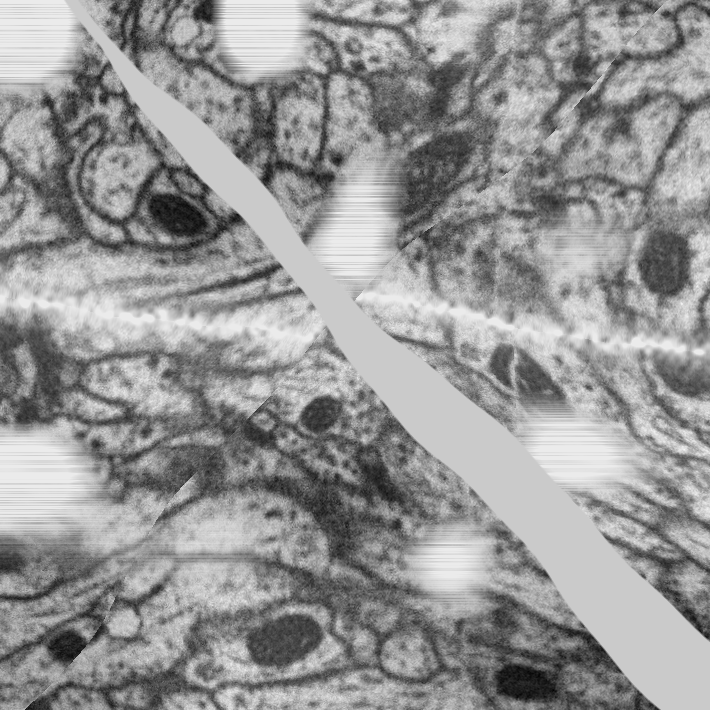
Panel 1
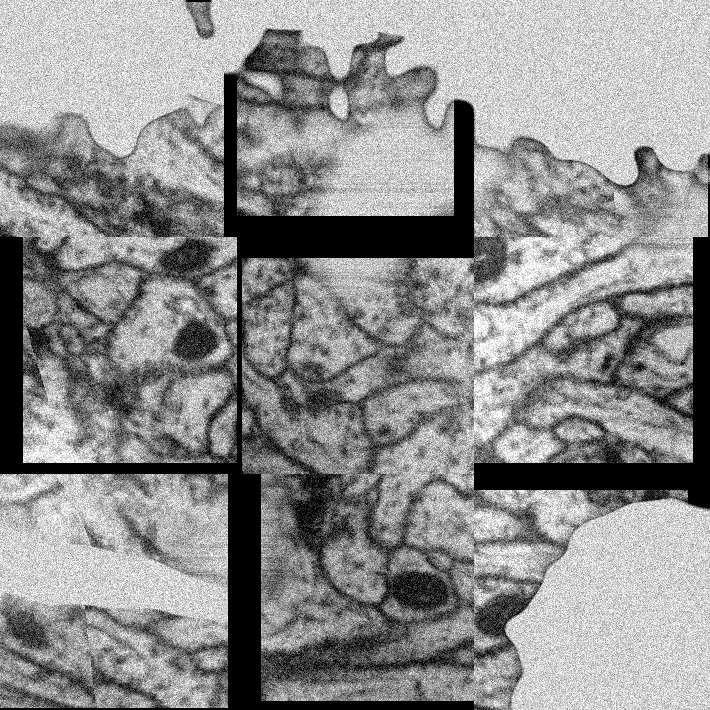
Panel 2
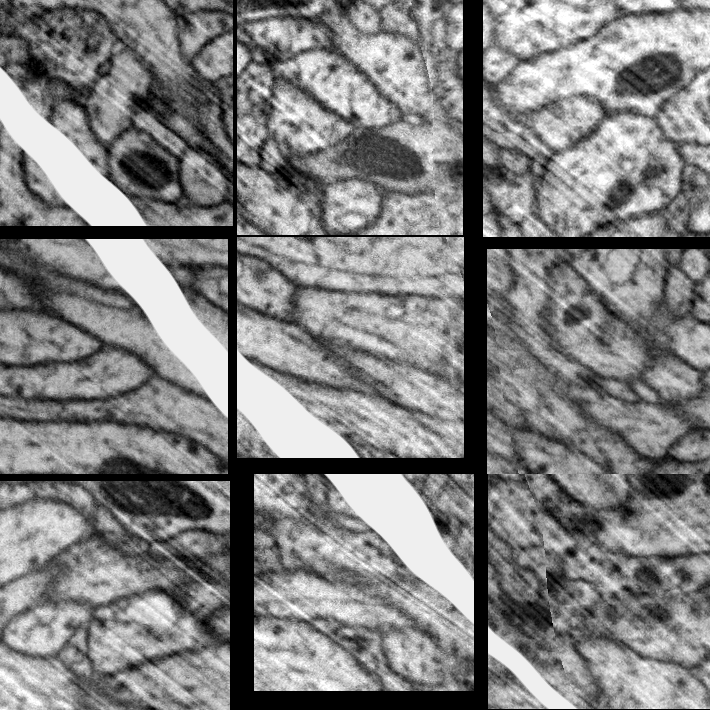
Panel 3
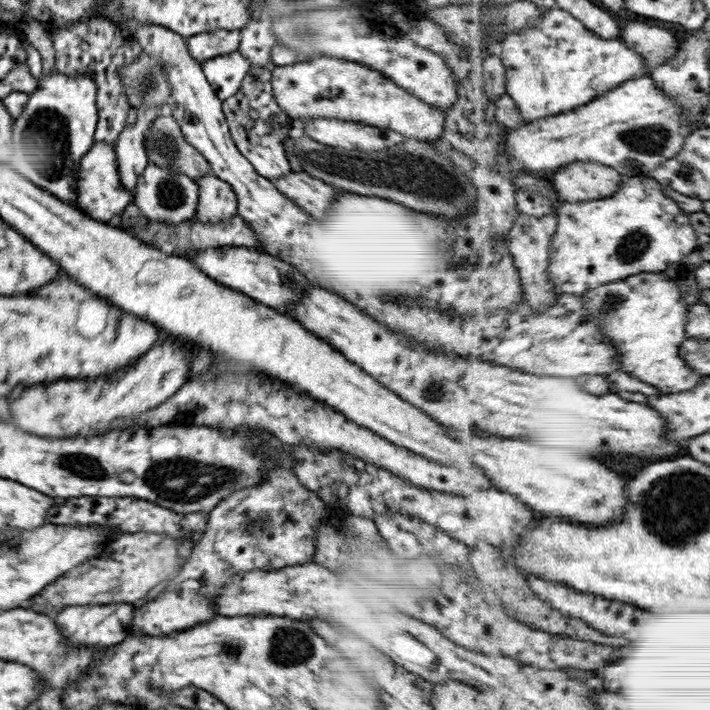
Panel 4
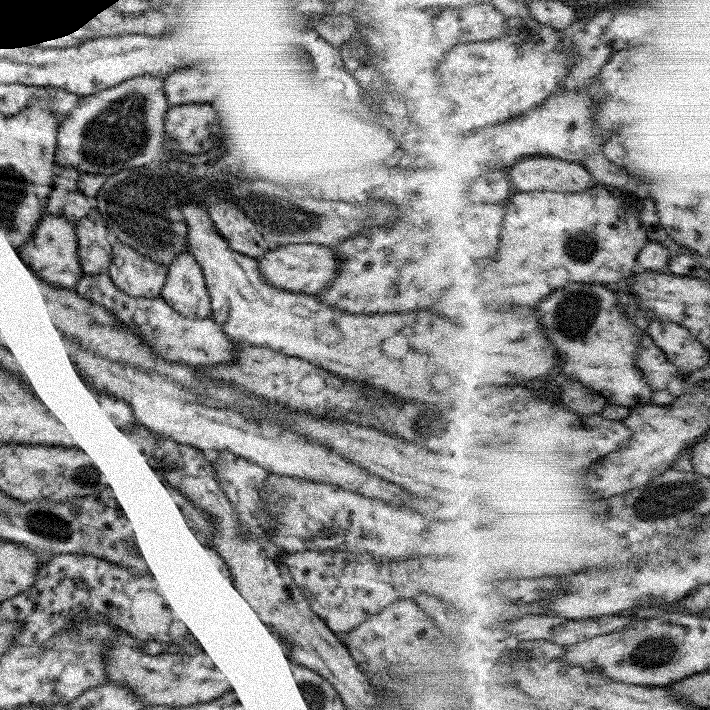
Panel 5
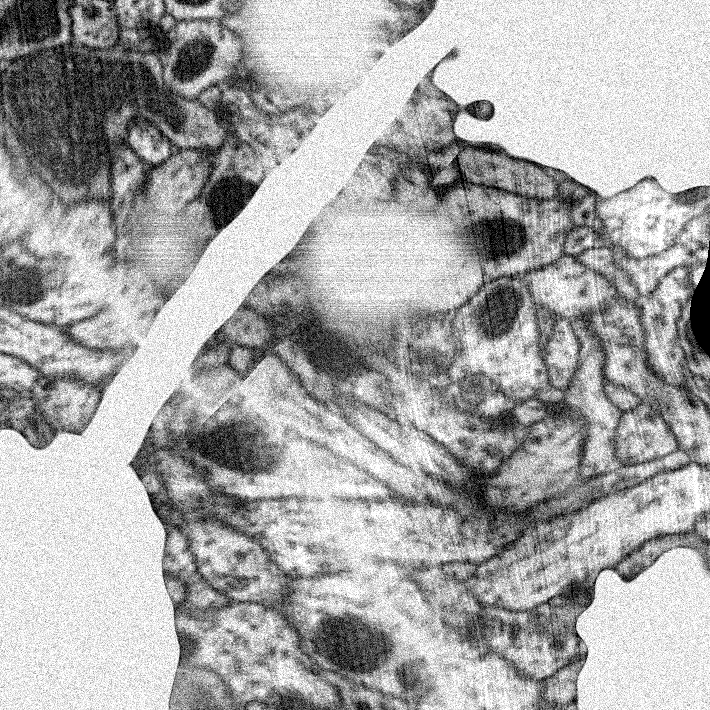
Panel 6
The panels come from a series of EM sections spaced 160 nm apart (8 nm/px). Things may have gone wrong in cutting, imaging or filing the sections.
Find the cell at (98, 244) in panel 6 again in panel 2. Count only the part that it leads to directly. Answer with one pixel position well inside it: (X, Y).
(473, 586)

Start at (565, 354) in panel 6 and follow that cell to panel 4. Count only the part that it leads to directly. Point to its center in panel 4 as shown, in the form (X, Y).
(709, 357)

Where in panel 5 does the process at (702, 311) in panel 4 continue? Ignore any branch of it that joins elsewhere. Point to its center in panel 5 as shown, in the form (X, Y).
(681, 345)

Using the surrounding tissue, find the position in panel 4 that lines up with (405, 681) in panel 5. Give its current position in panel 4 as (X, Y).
(417, 657)

